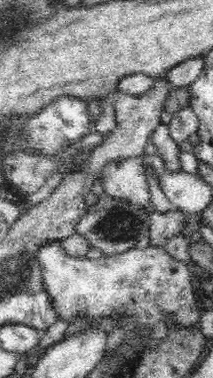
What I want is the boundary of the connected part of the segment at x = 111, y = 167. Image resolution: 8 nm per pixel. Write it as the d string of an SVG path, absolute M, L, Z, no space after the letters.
M140 155L138 158L118 159L106 164L96 178L103 182L104 192L114 198L146 206L146 209L152 206L144 158L146 156Z

